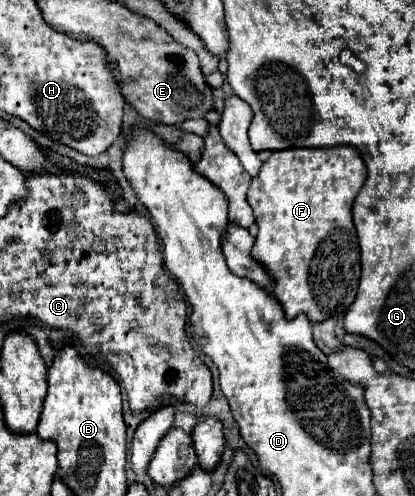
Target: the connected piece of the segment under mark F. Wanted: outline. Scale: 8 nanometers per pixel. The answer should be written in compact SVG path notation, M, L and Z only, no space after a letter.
M353 146L337 148L287 148L277 150L261 166L259 174L253 178L247 192L247 202L255 212L255 222L259 234L253 246L253 258L263 262L269 274L275 278L273 294L281 302L285 314L295 318L297 314L307 314L315 322L323 322L331 316L343 314L355 300L357 276L361 276L359 262L359 242L351 218L351 204L367 178L367 168Z

